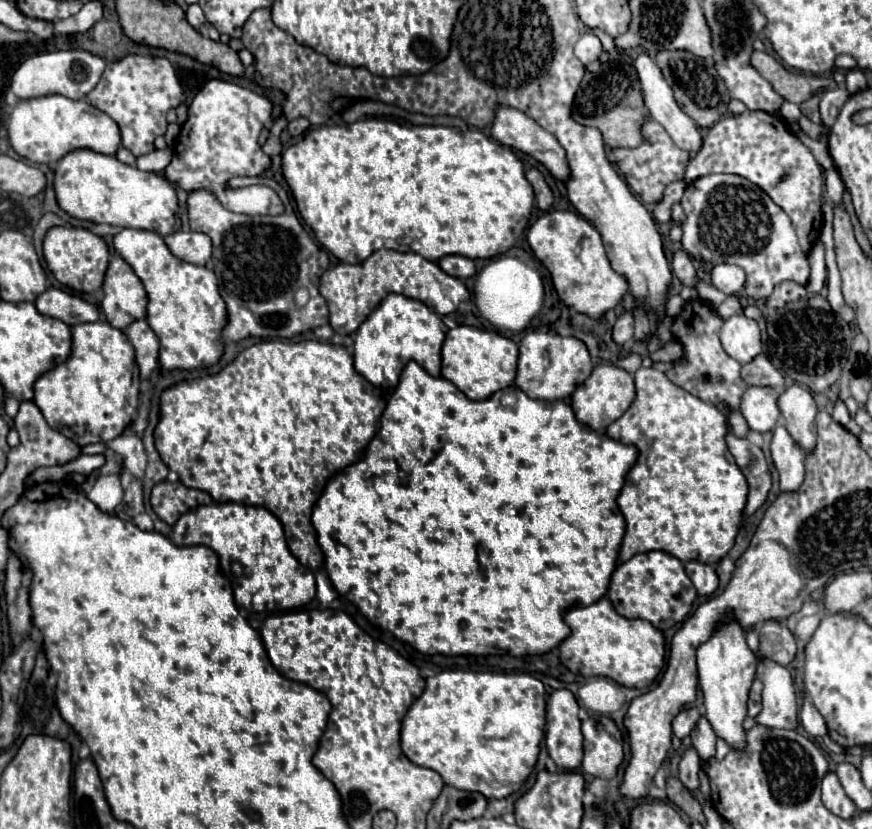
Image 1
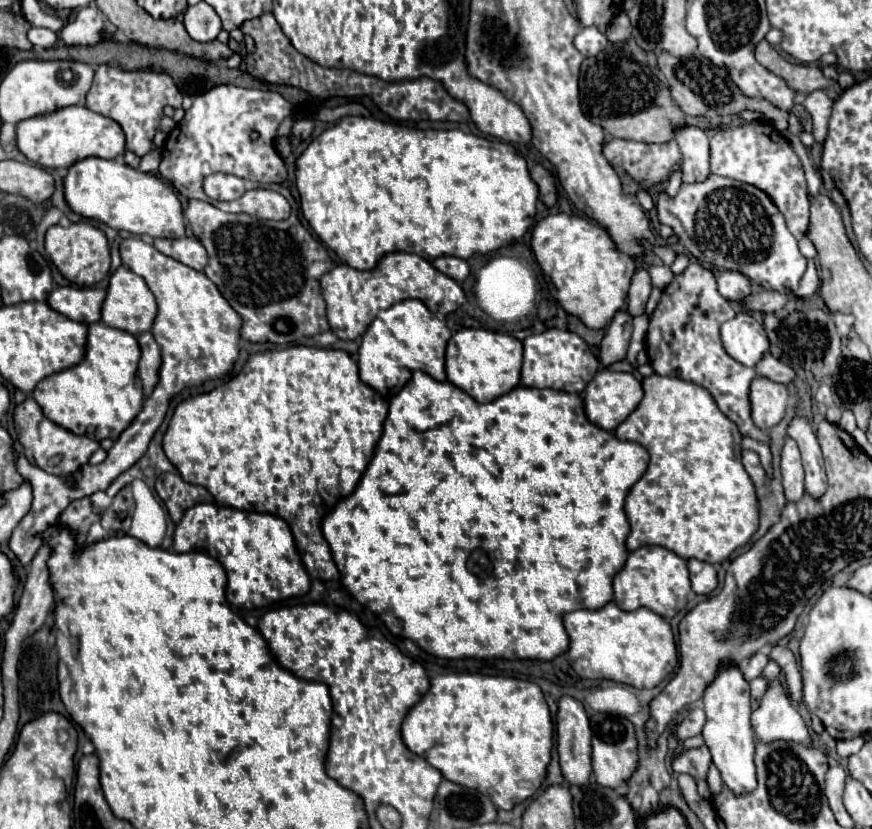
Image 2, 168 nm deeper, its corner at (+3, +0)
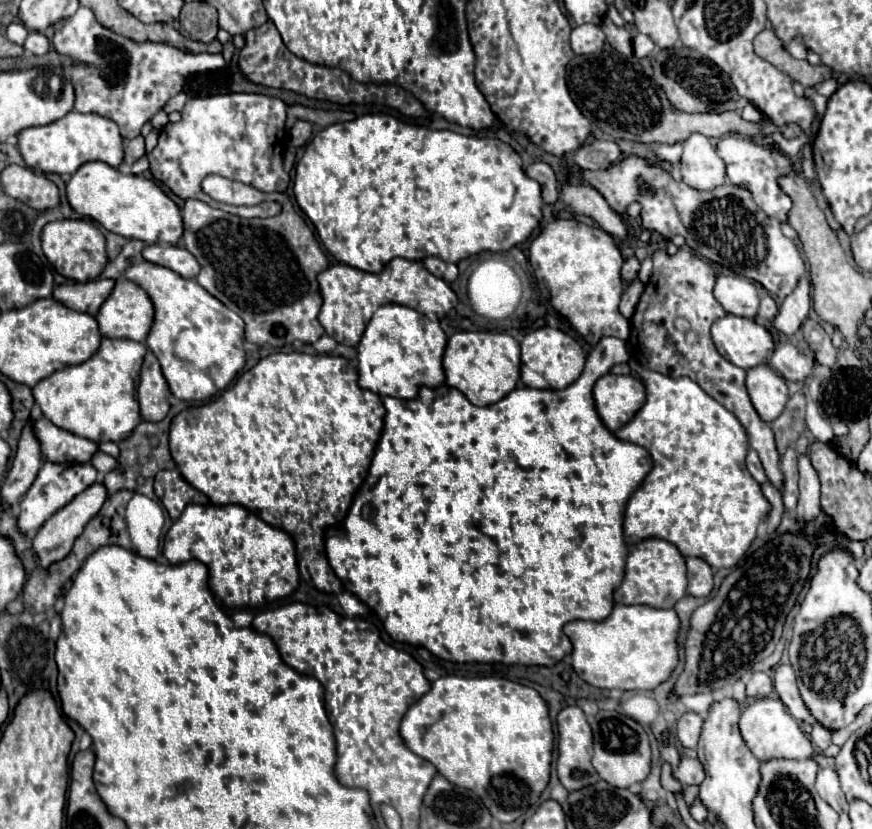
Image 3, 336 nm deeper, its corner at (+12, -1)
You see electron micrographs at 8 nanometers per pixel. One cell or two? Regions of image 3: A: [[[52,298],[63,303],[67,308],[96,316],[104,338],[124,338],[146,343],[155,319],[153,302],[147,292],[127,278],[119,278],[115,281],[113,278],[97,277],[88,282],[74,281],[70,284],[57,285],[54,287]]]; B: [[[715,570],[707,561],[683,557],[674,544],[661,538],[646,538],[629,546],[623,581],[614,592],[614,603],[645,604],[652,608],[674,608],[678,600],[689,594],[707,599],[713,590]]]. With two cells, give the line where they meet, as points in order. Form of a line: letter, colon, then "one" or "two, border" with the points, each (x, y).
A: two, border (116, 281), (106, 298), (96, 315)
B: two, border (686, 557), (686, 590), (688, 593)

